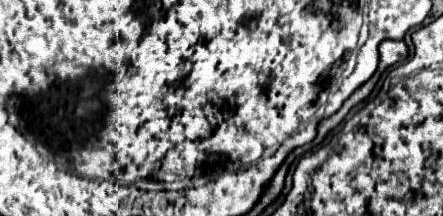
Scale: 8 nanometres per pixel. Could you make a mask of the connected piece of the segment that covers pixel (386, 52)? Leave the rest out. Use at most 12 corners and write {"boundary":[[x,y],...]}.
{"boundary":[[404,41],[380,43],[380,63],[376,75],[408,57]]}

